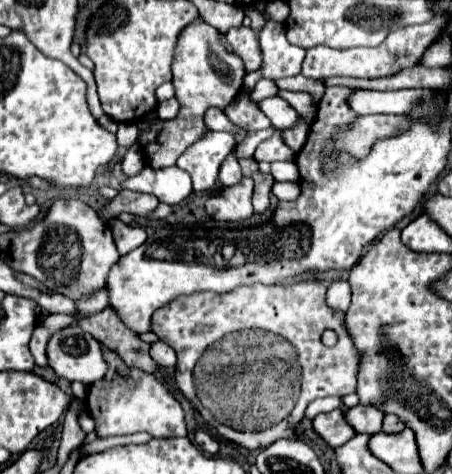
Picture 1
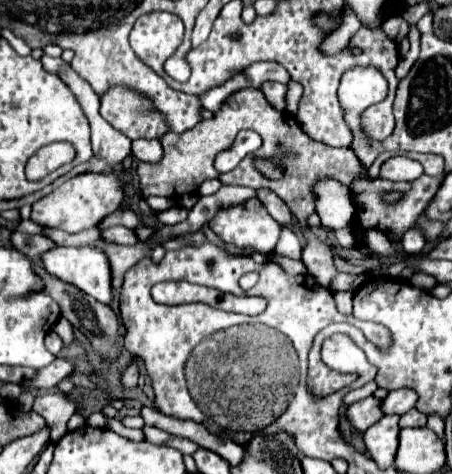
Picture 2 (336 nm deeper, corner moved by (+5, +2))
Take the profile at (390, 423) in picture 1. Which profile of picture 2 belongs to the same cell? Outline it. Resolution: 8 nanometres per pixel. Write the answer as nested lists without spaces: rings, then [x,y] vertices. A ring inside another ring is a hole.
[[[412,408],[402,416],[402,428],[410,428],[410,426],[426,426],[426,416],[416,408]]]

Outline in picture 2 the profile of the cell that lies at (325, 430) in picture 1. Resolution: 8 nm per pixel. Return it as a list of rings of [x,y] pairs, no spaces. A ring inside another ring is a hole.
[[[370,396],[370,398],[364,398],[352,406],[348,406],[348,418],[352,422],[352,426],[360,432],[366,432],[372,424],[376,424],[380,418],[384,416],[382,412],[382,406],[380,406],[380,400]]]

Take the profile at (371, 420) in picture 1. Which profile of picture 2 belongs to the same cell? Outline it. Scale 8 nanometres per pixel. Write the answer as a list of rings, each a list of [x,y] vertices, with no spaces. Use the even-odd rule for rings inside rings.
[[[394,390],[382,400],[384,414],[406,414],[416,406],[418,394],[414,390]]]

